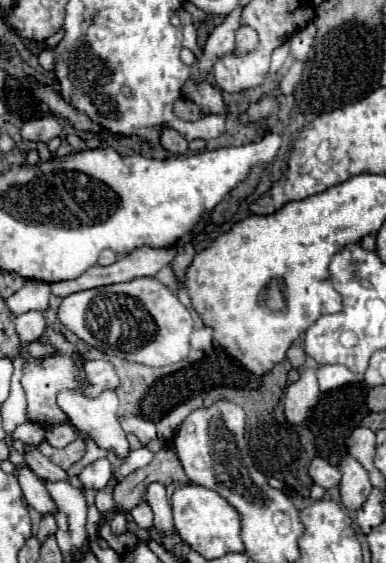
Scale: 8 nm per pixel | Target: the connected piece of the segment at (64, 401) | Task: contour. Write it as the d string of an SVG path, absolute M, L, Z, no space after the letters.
M62 391L62 393L58 393L58 405L68 415L70 423L76 425L80 431L88 433L100 449L106 449L120 459L130 455L130 445L128 445L126 433L120 425L120 419L118 419L118 397L116 397L114 391L104 391L96 399L88 399L80 393L74 393L74 391Z

